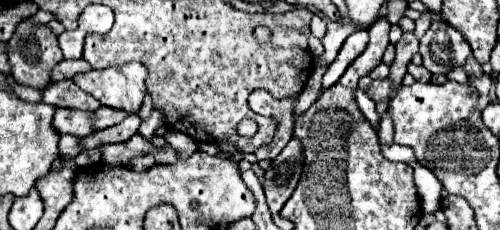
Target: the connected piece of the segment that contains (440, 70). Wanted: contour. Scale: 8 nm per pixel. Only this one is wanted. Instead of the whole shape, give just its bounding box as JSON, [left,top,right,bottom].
[420,18,470,74]

